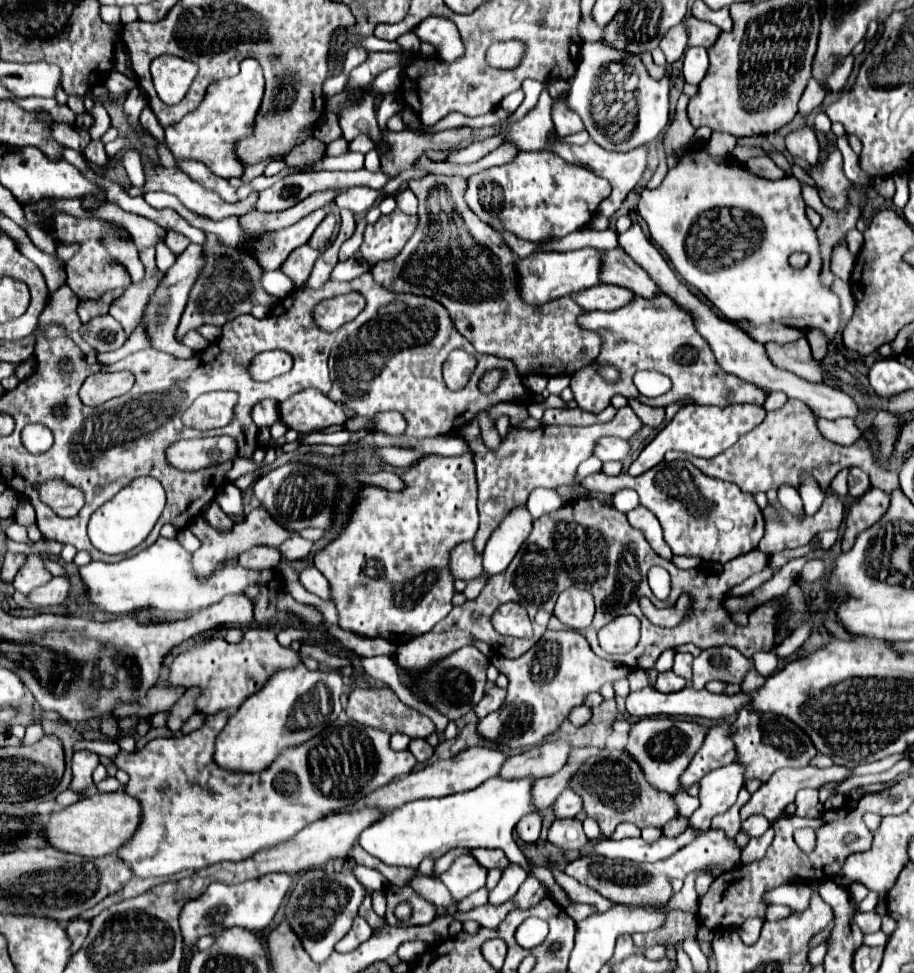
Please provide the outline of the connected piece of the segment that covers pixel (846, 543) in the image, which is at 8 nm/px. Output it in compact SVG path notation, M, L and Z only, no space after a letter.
M871 488L861 500L857 500L849 514L847 514L847 528L843 532L843 540L841 540L841 546L843 546L843 552L851 550L851 546L855 544L855 538L871 528L887 510L889 510L889 496L883 492L883 490L877 490L877 488Z

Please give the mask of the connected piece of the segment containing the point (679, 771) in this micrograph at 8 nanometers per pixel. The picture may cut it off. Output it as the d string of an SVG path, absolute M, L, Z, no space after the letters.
M663 716L643 718L631 726L629 742L625 750L643 766L643 772L651 786L669 794L677 794L677 792L683 792L683 784L679 782L679 778L683 776L683 770L687 770L695 752L701 748L705 734L707 734L707 728L697 722L673 720Z

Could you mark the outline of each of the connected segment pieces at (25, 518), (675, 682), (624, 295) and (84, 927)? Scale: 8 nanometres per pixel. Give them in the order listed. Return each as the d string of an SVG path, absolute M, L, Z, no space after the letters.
M20 499L17 510L15 510L15 520L17 524L23 524L23 526L29 526L35 522L35 511L28 501Z
M661 672L657 676L657 682L655 682L655 688L659 692L679 692L685 688L685 680L679 678L675 672Z
M599 284L595 288L587 288L579 294L571 296L573 300L577 300L577 304L581 304L587 312L591 310L619 310L623 306L627 306L629 302L635 300L635 292L633 290L625 290L623 286L615 286L615 284Z
M75 918L67 924L67 934L73 942L73 946L71 946L73 952L77 952L83 946L83 942L89 934L89 928L91 928L91 920L87 920L87 918Z

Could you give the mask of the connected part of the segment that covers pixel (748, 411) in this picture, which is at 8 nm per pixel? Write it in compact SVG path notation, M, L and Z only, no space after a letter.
M741 404L741 406L727 406L727 408L715 408L715 406L683 406L675 418L643 448L639 458L631 464L629 474L639 476L653 466L657 466L665 452L669 450L679 450L685 454L693 454L699 458L713 458L721 454L723 450L731 448L743 434L751 432L755 426L759 426L765 418L765 408L763 406L753 406L753 404Z

